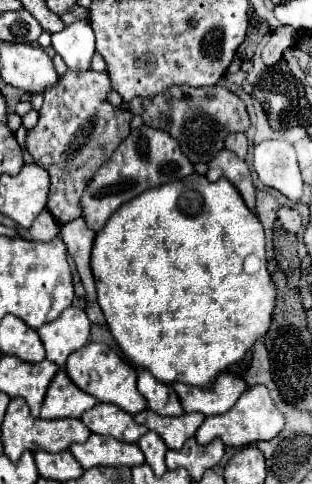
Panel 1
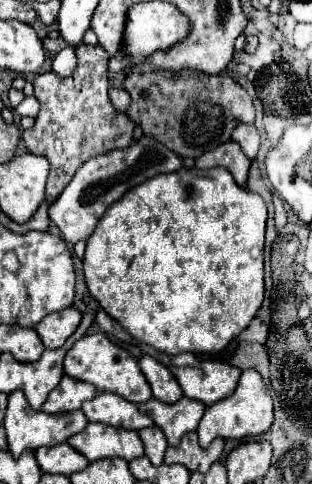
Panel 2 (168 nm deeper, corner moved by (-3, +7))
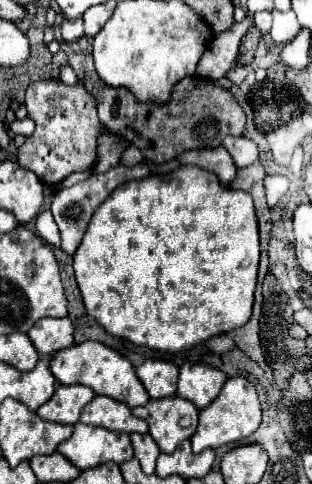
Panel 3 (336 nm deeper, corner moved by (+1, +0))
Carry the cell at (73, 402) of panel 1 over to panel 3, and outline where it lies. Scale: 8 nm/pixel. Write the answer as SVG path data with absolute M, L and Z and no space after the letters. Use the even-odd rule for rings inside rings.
M73 384L73 386L59 386L49 402L39 406L37 414L43 420L59 422L59 424L77 424L81 410L87 402L91 402L95 392L89 386Z

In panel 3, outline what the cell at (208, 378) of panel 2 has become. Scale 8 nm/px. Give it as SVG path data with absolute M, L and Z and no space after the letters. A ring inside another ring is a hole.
M187 362L179 368L177 396L191 400L201 410L217 398L225 380L227 380L227 376L209 364L189 366L189 362Z

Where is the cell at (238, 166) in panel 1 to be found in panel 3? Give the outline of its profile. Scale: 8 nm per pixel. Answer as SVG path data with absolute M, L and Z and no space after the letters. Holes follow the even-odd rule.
M221 146L211 148L211 150L209 148L207 150L187 150L187 152L179 154L177 160L181 164L195 164L209 172L215 172L223 186L227 186L235 178L235 172L237 172L231 154L227 154L227 150Z

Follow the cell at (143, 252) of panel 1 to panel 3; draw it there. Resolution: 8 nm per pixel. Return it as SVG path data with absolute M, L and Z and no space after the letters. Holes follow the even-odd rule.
M179 166L171 174L147 176L147 180L131 180L131 184L121 184L119 188L115 188L115 192L99 206L99 210L95 210L95 216L91 218L87 232L77 252L73 254L75 280L79 284L87 314L93 316L109 334L125 338L137 346L149 346L153 350L163 350L163 352L179 352L195 344L201 344L211 336L247 324L247 320L251 318L257 266L259 266L259 230L257 230L257 218L251 196L243 190L231 190L219 184L213 172L203 172L201 168L195 166Z

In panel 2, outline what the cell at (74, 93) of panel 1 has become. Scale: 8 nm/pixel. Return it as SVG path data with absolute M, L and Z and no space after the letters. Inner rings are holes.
M79 45L77 67L69 77L59 77L57 73L39 73L35 79L35 97L41 103L41 111L35 117L35 125L23 133L25 145L35 155L47 155L51 163L47 181L47 203L53 203L59 193L73 179L75 171L95 155L107 153L111 149L123 149L133 141L135 121L127 113L117 111L107 95L107 63L109 57L103 47Z

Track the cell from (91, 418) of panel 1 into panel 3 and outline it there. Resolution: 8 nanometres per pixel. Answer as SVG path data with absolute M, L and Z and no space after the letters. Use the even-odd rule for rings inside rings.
M95 396L81 412L81 422L103 426L113 432L147 432L147 424L141 418L133 418L133 412L127 404L113 400L109 396Z

